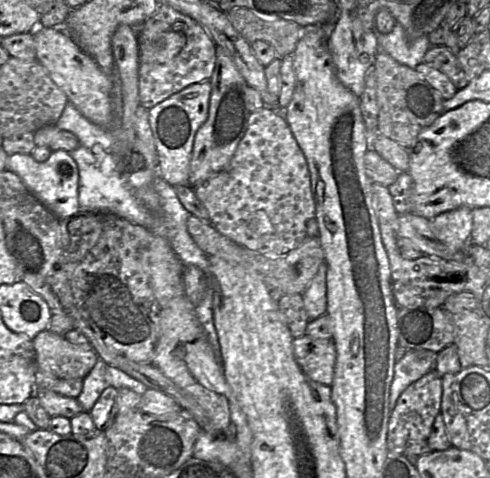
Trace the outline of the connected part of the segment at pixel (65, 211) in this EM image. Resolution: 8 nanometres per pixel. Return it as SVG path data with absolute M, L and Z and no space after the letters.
M53 151L45 162L37 162L30 154L8 156L5 167L16 173L28 190L59 219L70 218L80 213L78 202L79 170L69 152Z

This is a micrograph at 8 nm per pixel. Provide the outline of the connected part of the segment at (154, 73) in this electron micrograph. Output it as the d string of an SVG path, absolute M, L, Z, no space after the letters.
M160 4L155 14L150 18L156 22L167 24L169 32L182 32L186 37L186 43L174 58L164 64L147 63L139 65L139 100L140 105L146 110L189 85L209 80L213 74L216 59L215 42L207 30L189 16L166 4Z

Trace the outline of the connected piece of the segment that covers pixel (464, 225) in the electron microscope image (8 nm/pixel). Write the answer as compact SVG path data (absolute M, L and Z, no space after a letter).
M461 207L443 212L431 220L435 236L451 252L459 254L468 244L473 226L472 209Z

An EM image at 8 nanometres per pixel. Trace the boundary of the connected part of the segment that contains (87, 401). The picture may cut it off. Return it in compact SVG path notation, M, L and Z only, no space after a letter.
M99 358L83 378L82 391L77 398L83 412L89 412L92 409L102 391L108 386L116 389L128 388L139 395L148 389L142 382Z

